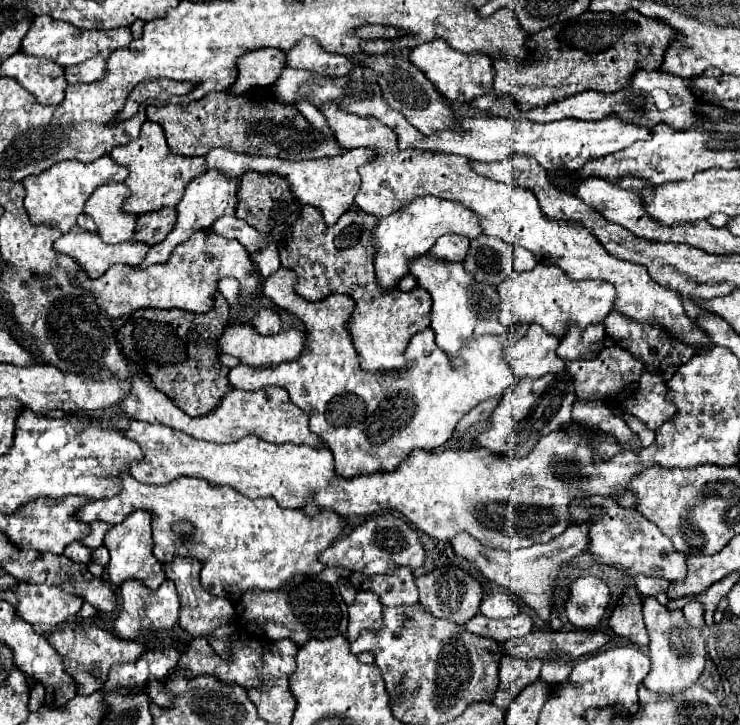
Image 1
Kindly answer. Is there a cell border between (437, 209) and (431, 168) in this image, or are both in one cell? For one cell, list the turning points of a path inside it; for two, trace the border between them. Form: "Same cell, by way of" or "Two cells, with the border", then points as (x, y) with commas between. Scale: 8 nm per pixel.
Two cells, with the border (377, 217), (398, 211), (401, 207), (407, 206), (414, 198), (432, 195), (444, 200), (459, 202), (462, 206), (472, 210), (479, 220), (482, 234)

